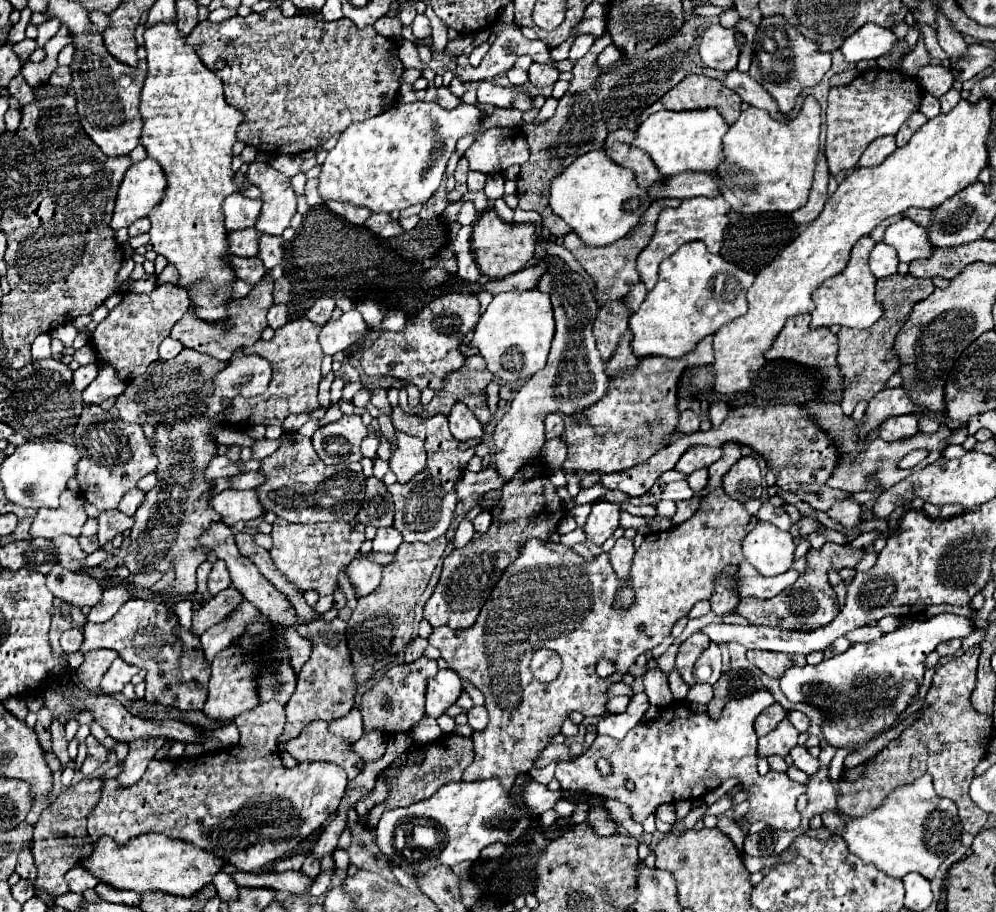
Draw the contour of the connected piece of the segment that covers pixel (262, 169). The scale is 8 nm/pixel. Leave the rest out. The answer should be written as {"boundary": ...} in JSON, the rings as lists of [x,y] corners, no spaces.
{"boundary":[[[252,162],[246,178],[262,190],[262,216],[256,228],[262,234],[280,236],[296,214],[296,194],[290,176],[278,172],[268,162]]]}

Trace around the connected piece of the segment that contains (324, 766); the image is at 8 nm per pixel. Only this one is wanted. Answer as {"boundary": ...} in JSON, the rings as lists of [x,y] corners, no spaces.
{"boundary":[[[264,702],[246,710],[234,724],[240,732],[240,740],[238,746],[226,748],[226,752],[200,754],[196,758],[152,760],[144,776],[128,788],[120,788],[116,778],[104,780],[100,800],[88,814],[88,834],[92,841],[96,843],[100,837],[110,836],[114,842],[124,844],[138,834],[158,832],[214,852],[244,872],[260,870],[294,850],[338,810],[348,784],[346,770],[332,762],[302,762],[296,768],[284,768],[278,752],[278,738],[284,730],[286,714],[280,702]]]}

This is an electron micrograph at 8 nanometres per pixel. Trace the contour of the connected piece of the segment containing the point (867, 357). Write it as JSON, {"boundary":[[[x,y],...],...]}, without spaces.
{"boundary":[[[892,274],[892,276],[880,278],[876,282],[876,296],[884,306],[882,318],[866,330],[842,328],[838,332],[838,340],[840,340],[838,364],[840,364],[842,374],[846,378],[846,392],[844,392],[844,400],[842,400],[842,412],[846,418],[852,416],[852,412],[860,400],[872,400],[880,390],[886,388],[888,378],[898,372],[900,358],[894,350],[896,334],[904,326],[904,322],[908,320],[912,306],[918,300],[928,298],[932,292],[934,292],[934,284],[930,278],[914,278],[908,274],[906,276]]]}

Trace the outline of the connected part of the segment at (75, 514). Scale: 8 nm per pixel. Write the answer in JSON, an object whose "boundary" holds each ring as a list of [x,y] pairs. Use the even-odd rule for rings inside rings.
{"boundary":[[[66,490],[60,500],[62,500],[60,508],[38,510],[30,528],[32,538],[42,536],[52,540],[60,534],[70,534],[78,538],[82,534],[82,526],[88,520],[84,512],[84,498],[78,492]]]}

